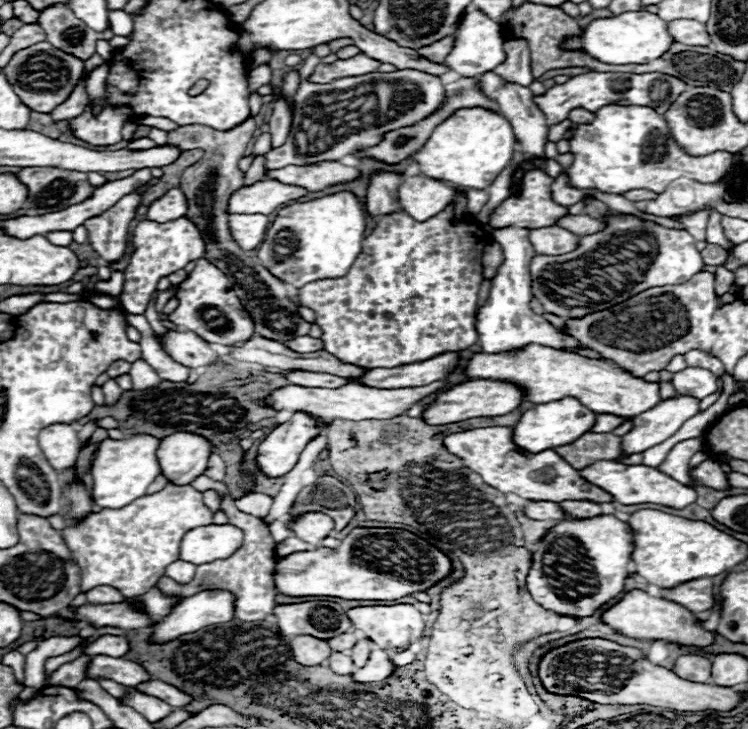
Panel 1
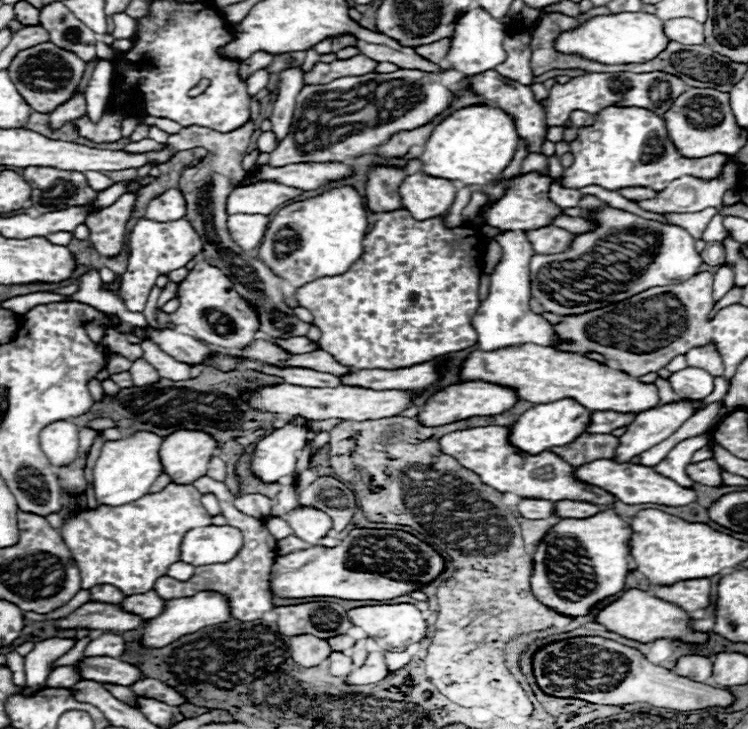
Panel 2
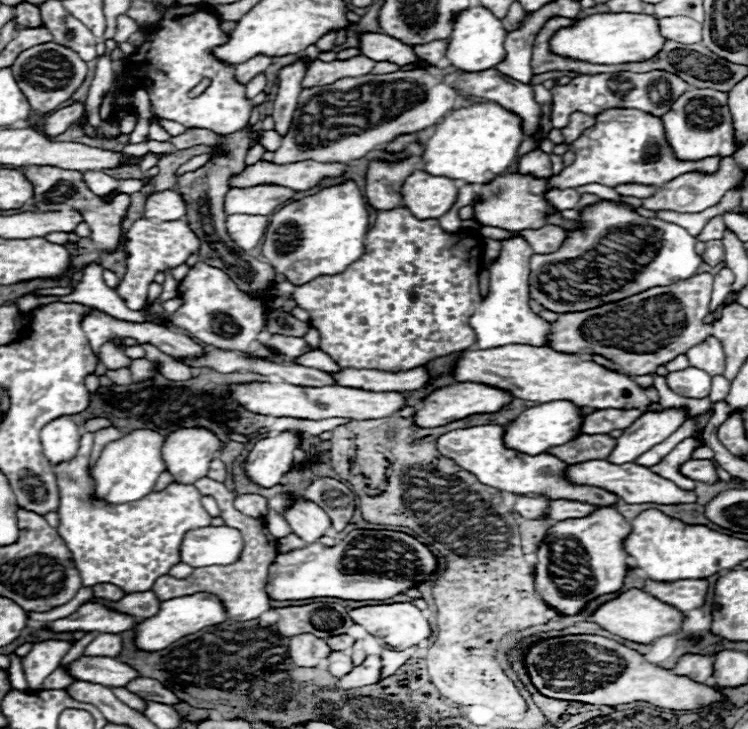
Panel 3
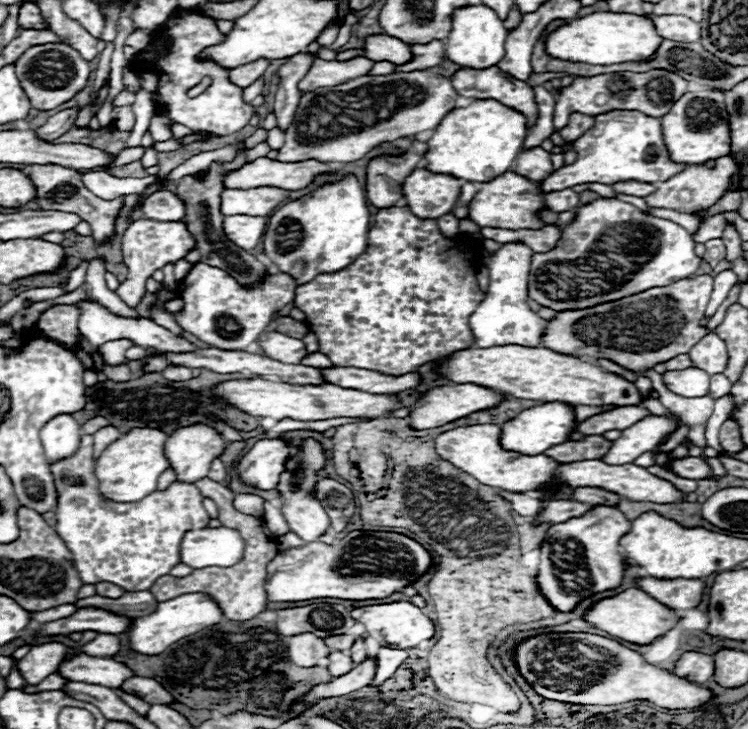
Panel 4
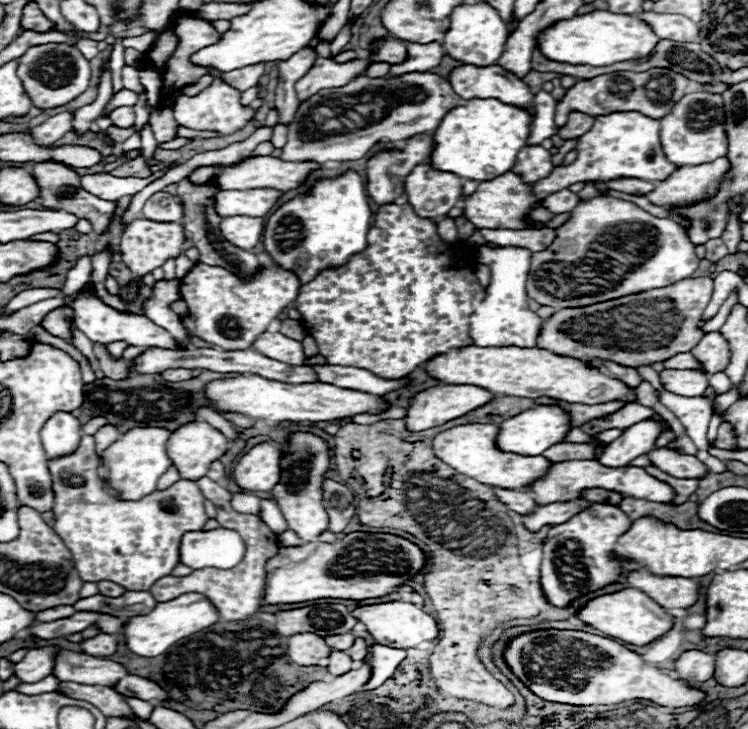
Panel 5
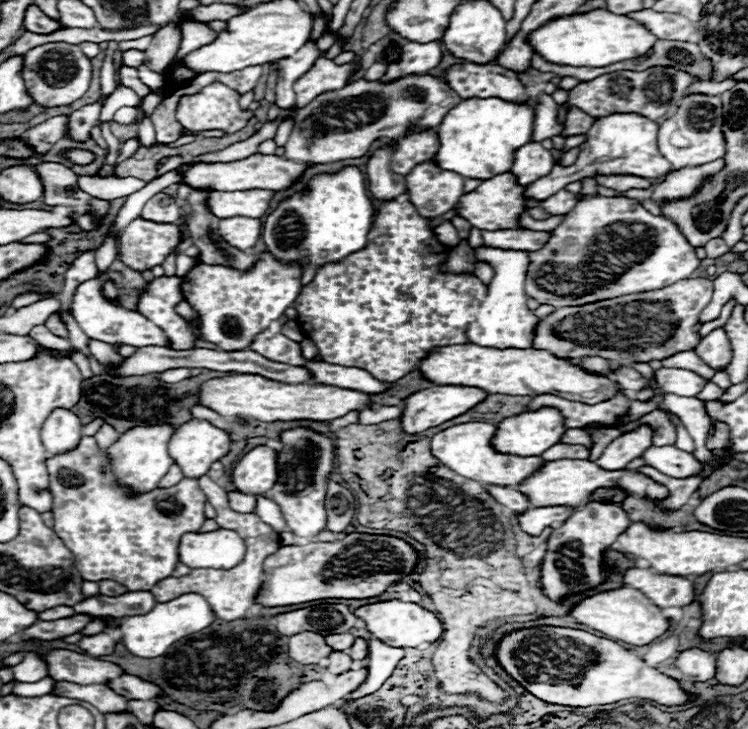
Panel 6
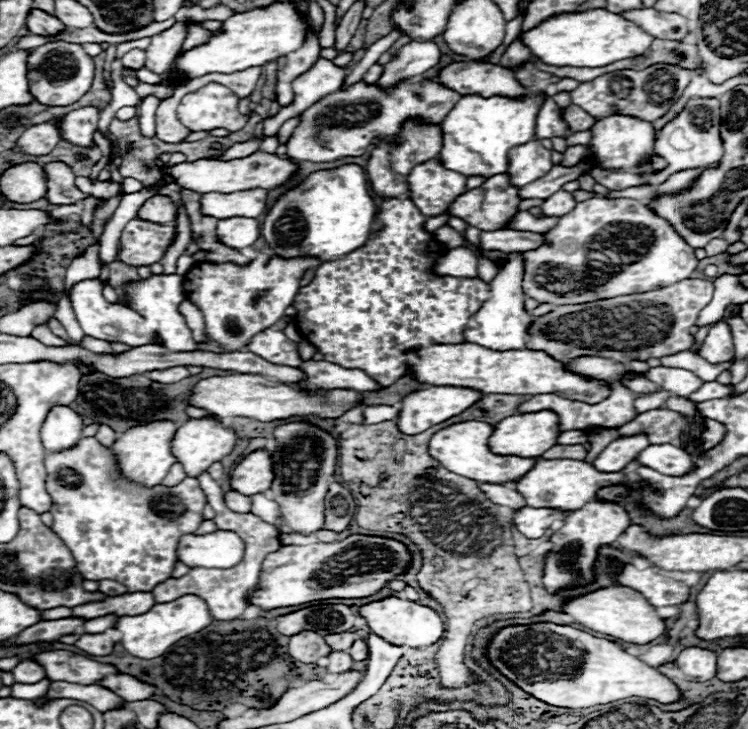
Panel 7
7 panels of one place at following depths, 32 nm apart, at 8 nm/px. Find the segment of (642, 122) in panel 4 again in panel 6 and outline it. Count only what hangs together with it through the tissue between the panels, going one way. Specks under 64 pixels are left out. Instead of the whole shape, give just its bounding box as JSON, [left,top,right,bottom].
[526,114,672,200]

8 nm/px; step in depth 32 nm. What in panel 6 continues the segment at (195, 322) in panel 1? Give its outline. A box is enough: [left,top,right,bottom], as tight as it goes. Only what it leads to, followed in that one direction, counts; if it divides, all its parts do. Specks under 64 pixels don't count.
[182,254,301,350]

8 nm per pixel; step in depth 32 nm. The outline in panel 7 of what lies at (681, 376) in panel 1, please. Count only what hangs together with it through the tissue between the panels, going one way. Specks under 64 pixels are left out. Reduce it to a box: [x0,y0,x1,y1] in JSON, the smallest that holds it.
[646,368,704,396]

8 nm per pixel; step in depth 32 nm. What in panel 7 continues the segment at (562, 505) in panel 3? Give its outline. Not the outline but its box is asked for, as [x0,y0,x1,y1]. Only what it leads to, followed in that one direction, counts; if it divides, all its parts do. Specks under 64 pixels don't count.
[514,508,568,538]

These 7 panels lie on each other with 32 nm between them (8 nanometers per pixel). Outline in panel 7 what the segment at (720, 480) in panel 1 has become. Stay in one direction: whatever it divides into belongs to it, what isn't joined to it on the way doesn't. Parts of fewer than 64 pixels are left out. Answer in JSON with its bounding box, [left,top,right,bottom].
[638,444,694,476]

